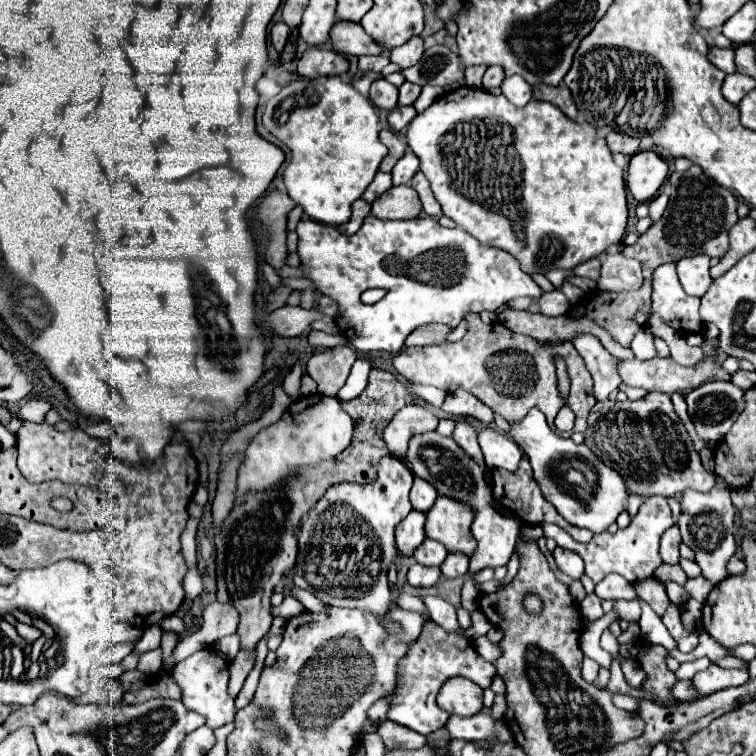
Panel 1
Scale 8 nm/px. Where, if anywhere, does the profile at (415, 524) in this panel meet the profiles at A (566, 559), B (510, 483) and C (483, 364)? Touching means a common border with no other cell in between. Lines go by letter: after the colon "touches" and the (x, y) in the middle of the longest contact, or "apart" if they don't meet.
A: apart
B: apart
C: apart

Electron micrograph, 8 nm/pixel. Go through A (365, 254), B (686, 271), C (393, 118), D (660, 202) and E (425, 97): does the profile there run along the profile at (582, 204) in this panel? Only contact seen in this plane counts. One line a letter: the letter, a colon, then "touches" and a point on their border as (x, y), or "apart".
A: touches (495, 247)
B: apart
C: touches (411, 120)
D: apart
E: touches (430, 104)

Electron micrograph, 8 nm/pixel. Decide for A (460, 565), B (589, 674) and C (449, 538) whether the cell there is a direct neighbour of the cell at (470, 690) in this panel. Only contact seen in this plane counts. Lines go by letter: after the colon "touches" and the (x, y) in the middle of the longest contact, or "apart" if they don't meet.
A: apart
B: apart
C: apart

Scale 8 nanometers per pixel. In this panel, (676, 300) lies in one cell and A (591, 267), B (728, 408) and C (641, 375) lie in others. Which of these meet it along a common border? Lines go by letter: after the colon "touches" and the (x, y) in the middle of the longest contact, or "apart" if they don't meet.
A: apart
B: apart
C: apart

